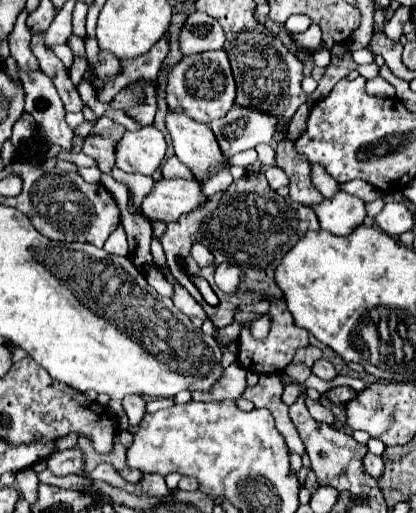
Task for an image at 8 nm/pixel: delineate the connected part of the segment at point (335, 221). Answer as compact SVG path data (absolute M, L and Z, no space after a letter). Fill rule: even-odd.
M343 190L335 192L333 200L323 198L323 204L317 204L313 210L319 216L321 228L341 236L349 234L365 220L365 202Z

